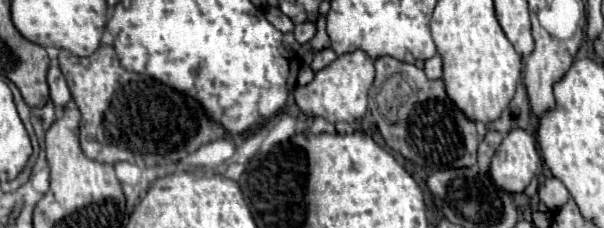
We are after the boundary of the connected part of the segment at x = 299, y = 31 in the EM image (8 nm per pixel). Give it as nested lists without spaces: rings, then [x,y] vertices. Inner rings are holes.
[[[310,22],[298,24],[298,26],[294,28],[294,38],[296,38],[298,44],[306,44],[306,42],[314,36],[314,32],[316,32],[316,26],[314,26],[314,24],[310,24]]]

